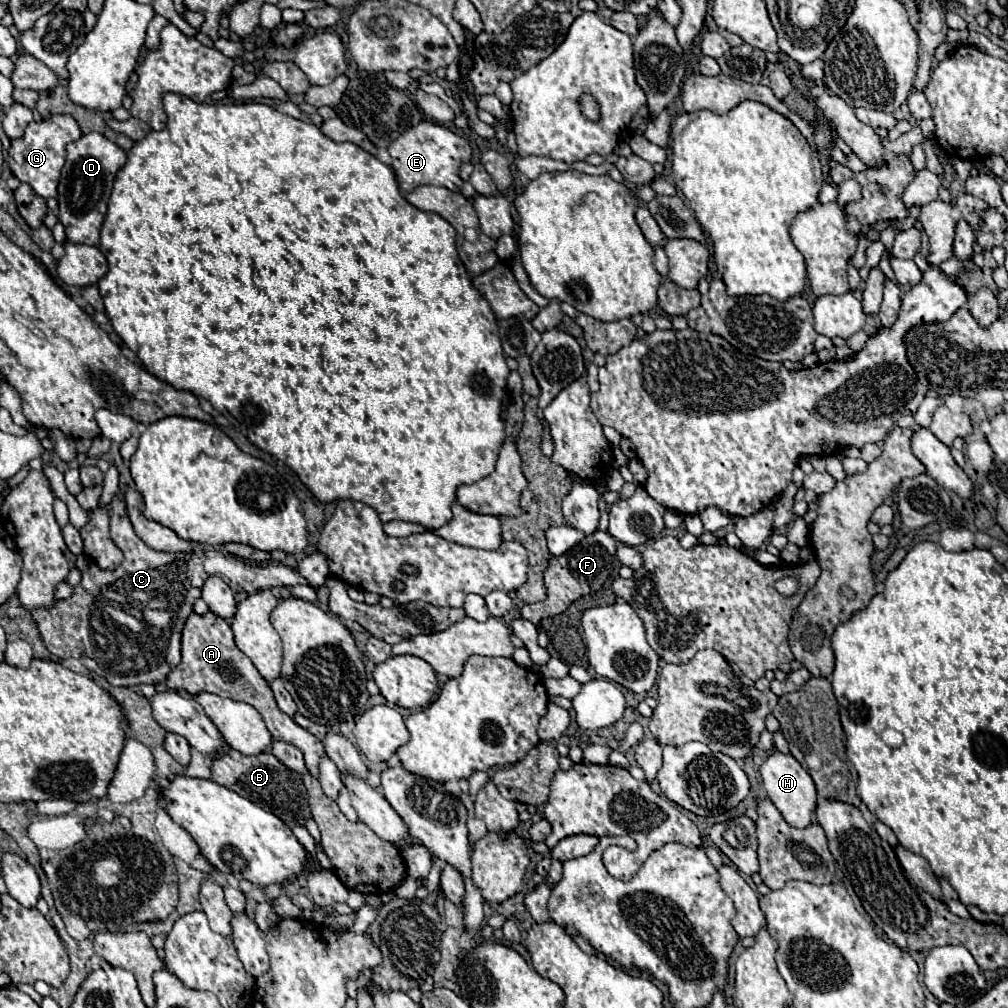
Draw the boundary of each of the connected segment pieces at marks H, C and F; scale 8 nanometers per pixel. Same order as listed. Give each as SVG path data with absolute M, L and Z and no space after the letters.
M773 751L761 765L761 777L763 777L763 787L769 795L769 799L783 813L783 817L789 825L807 827L809 823L813 823L815 803L817 803L813 779L809 779L809 773L797 763L797 759L791 753L785 755L781 751Z
M117 495L113 497L111 505L111 525L109 535L111 541L123 551L123 561L113 571L105 571L97 567L95 561L91 561L89 569L83 571L83 579L79 585L73 587L73 595L65 601L55 601L51 607L37 607L31 611L33 621L39 627L41 639L49 653L55 657L73 657L81 661L91 673L97 673L105 677L115 687L135 687L141 683L161 683L165 681L167 673L181 661L181 635L177 631L183 629L185 619L193 611L195 599L201 597L201 587L209 575L217 575L225 579L225 583L235 593L255 593L259 589L271 589L271 587L283 587L283 585L299 585L307 583L295 569L289 569L285 565L255 565L249 561L243 561L233 555L225 555L221 551L201 551L201 553L161 553L151 547L147 547L131 527L131 521L127 517L125 501Z
M597 529L595 533L591 533L583 541L579 541L575 547L571 547L567 553L563 553L559 557L551 557L549 567L545 569L547 599L539 601L539 603L533 603L533 605L523 605L521 617L537 625L545 617L553 617L557 613L563 613L575 599L601 589L605 579L613 571L615 545L617 545L617 541L609 533Z

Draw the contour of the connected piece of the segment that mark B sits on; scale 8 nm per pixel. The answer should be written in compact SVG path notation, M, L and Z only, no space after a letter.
M229 747L229 753L217 753L211 759L211 773L213 781L239 793L241 797L257 803L261 809L275 813L283 823L293 827L295 823L303 825L305 819L311 817L307 805L307 791L303 787L301 775L289 771L275 755L261 753L261 755L241 755L239 751Z

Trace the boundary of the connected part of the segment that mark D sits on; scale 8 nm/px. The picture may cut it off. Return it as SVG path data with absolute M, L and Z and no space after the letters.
M87 133L79 141L67 145L67 161L59 181L59 221L65 225L65 235L73 243L97 245L99 229L107 213L107 201L115 181L115 173L125 165L125 151L103 137L101 133Z

